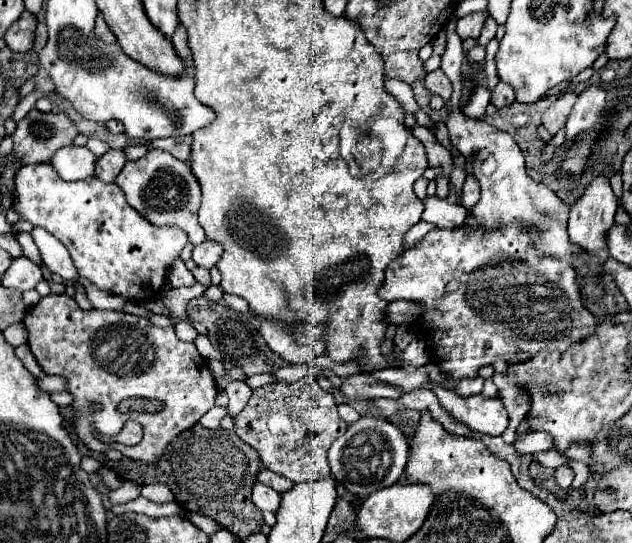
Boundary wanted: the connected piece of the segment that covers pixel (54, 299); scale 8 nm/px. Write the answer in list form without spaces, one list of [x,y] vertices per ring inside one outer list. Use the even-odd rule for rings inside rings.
[[[49,293],[41,297],[41,301],[31,307],[23,323],[29,333],[29,349],[35,355],[37,363],[47,375],[63,375],[69,381],[69,393],[75,397],[73,407],[77,409],[75,417],[75,431],[83,439],[83,443],[93,451],[109,451],[117,449],[125,457],[141,461],[145,465],[155,465],[169,443],[185,429],[195,425],[211,407],[215,407],[217,397],[217,383],[209,371],[209,361],[199,355],[195,343],[185,343],[175,335],[175,329],[161,329],[149,323],[149,319],[135,317],[121,311],[83,311],[73,297],[67,293]],[[127,397],[145,397],[145,399],[159,399],[165,407],[157,413],[119,413],[117,403]],[[127,421],[137,421],[143,427],[143,439],[137,445],[123,445],[117,441],[101,441],[95,433],[103,437],[117,437],[119,431]]]

